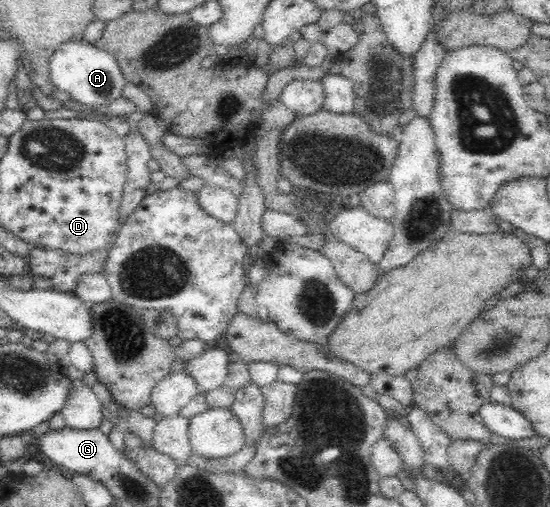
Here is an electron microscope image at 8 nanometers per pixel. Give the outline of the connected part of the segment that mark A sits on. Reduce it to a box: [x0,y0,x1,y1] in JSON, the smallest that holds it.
[48,39,127,110]

